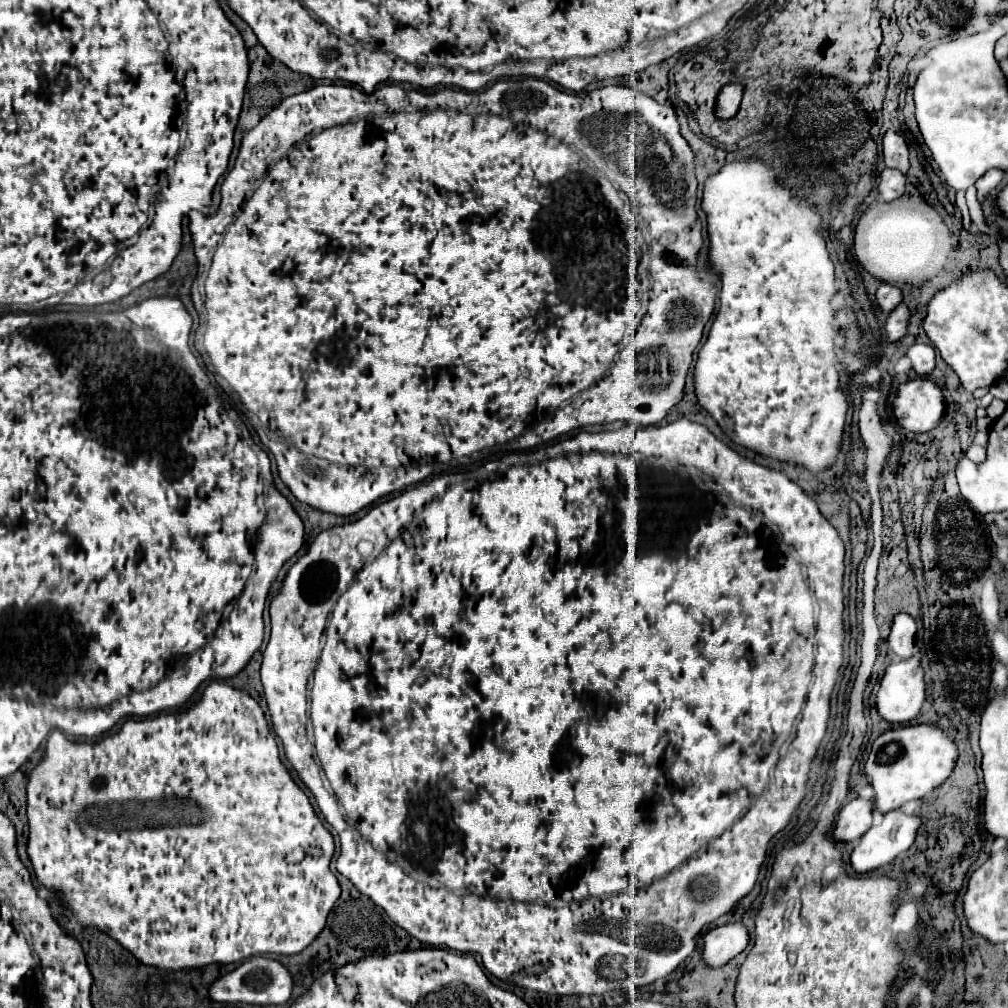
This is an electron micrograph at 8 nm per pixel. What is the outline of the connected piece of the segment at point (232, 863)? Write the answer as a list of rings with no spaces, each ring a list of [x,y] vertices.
[[[212,682],[204,690],[200,702],[186,712],[178,714],[178,710],[170,710],[144,720],[128,720],[114,736],[104,736],[100,742],[70,742],[62,732],[52,732],[46,744],[46,756],[28,782],[28,822],[28,856],[38,882],[58,890],[78,924],[94,926],[110,934],[142,964],[158,968],[180,970],[204,966],[204,962],[230,964],[254,954],[298,954],[320,934],[332,906],[340,898],[340,884],[330,872],[334,854],[332,834],[324,828],[308,796],[282,764],[278,746],[272,742],[272,732],[258,702],[224,682]]]

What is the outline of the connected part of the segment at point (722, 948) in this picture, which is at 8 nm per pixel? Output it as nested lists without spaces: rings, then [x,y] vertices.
[[[730,922],[712,928],[704,936],[704,960],[708,966],[718,968],[730,962],[748,946],[748,928],[744,922]]]

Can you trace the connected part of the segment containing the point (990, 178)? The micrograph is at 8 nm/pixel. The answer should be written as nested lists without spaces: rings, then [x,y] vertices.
[[[990,170],[990,172],[986,172],[986,176],[982,176],[982,180],[976,182],[976,188],[978,188],[978,200],[980,200],[980,202],[984,202],[986,196],[1002,182],[1002,176],[1004,176],[1004,172]]]

